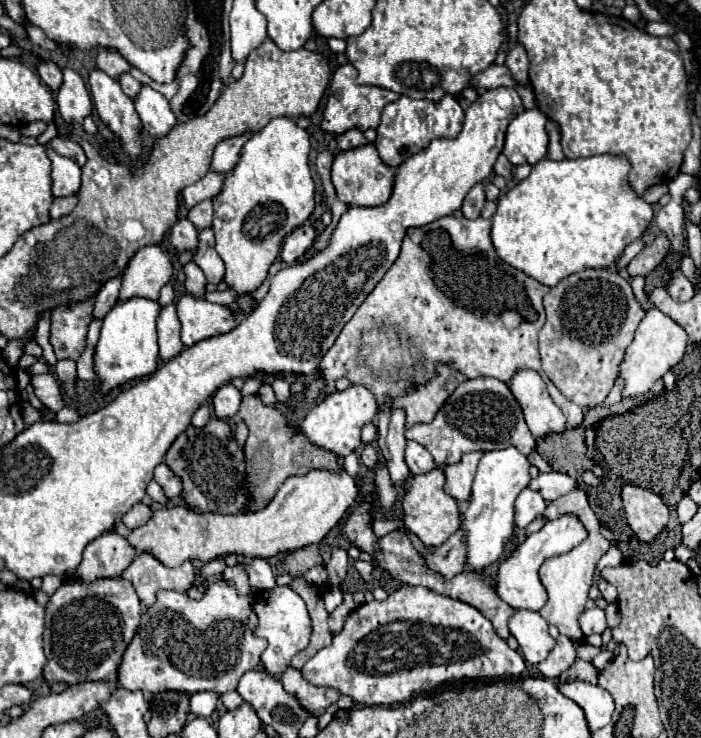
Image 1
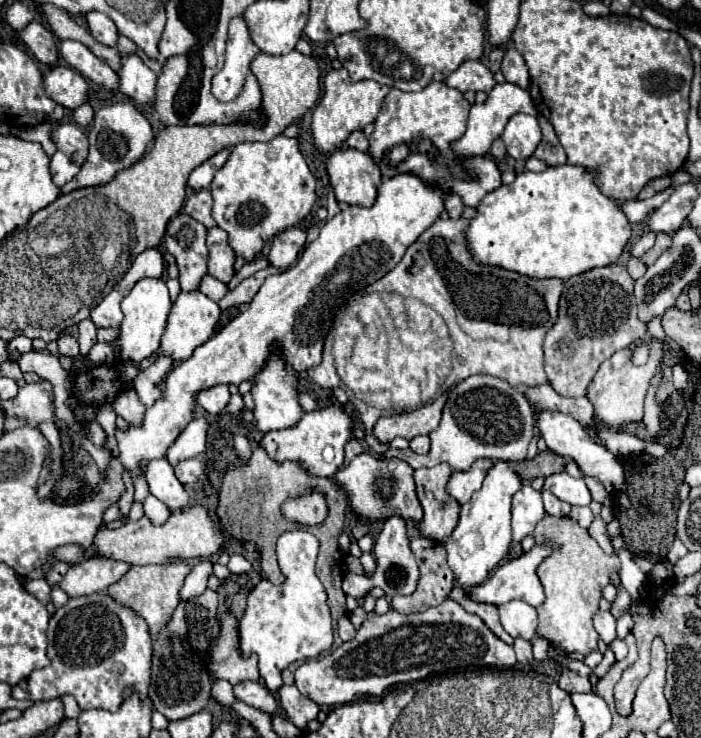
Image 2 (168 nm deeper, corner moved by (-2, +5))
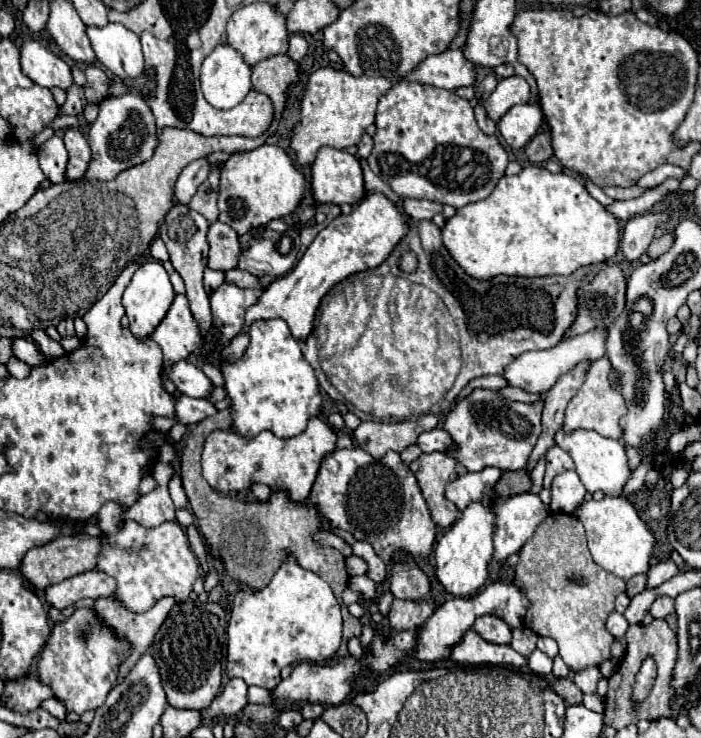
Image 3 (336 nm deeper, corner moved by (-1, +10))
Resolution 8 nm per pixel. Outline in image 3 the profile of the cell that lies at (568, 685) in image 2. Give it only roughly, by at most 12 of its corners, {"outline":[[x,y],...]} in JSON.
{"outline":[[570,678],[552,684],[566,704],[580,704],[584,694]]}

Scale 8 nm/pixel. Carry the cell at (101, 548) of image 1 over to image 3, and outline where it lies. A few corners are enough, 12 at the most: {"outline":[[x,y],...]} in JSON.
{"outline":[[88,570],[46,588],[46,602],[62,610],[82,598],[112,596],[116,580]]}

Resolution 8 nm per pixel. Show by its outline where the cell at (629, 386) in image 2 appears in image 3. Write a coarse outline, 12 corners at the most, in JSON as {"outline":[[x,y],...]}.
{"outline":[[606,356],[592,362],[570,400],[564,432],[620,440],[624,396]]}

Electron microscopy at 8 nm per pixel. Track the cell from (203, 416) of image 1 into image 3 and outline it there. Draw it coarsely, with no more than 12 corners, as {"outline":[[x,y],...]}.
{"outline":[[178,472],[168,482],[176,508],[188,506],[182,478]]}

